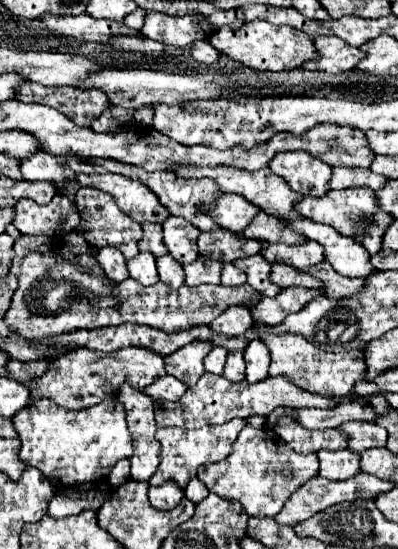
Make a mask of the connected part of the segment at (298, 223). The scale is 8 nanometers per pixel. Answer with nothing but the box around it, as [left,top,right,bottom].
[286,218,376,278]

